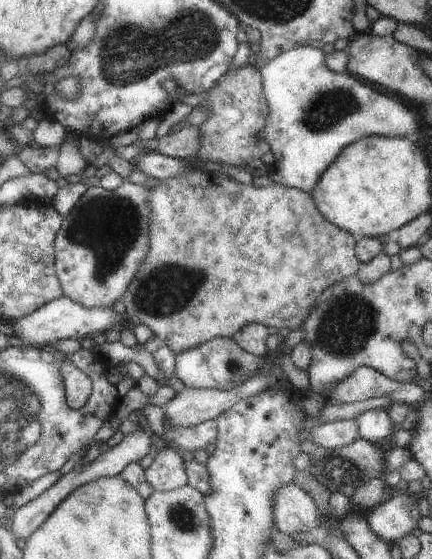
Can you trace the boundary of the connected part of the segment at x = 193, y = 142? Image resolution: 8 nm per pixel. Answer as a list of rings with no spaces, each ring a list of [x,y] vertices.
[[[192,125],[160,137],[156,151],[168,157],[185,159],[196,155],[198,147],[200,147],[200,131],[198,131],[198,125]]]

